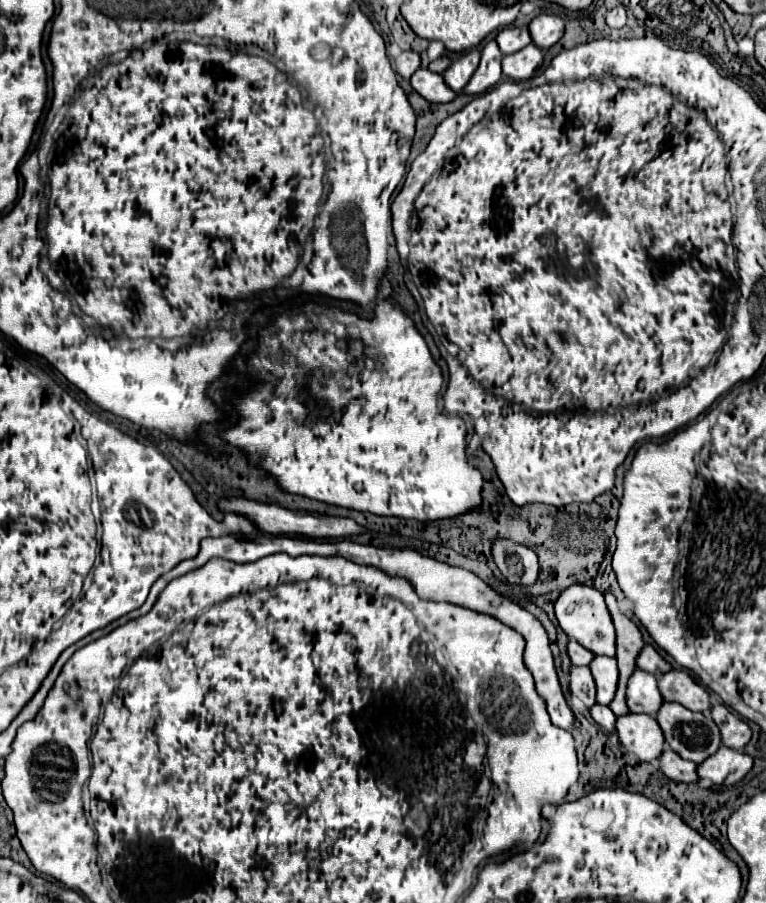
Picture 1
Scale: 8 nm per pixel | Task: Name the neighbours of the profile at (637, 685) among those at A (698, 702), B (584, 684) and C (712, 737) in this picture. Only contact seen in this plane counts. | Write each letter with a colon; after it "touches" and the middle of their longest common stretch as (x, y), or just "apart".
A: touches (659, 690)
B: apart
C: touches (659, 707)

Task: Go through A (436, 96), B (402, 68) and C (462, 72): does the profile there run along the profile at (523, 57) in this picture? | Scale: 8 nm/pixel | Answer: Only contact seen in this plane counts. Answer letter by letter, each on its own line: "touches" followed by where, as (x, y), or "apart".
A: apart
B: apart
C: apart

